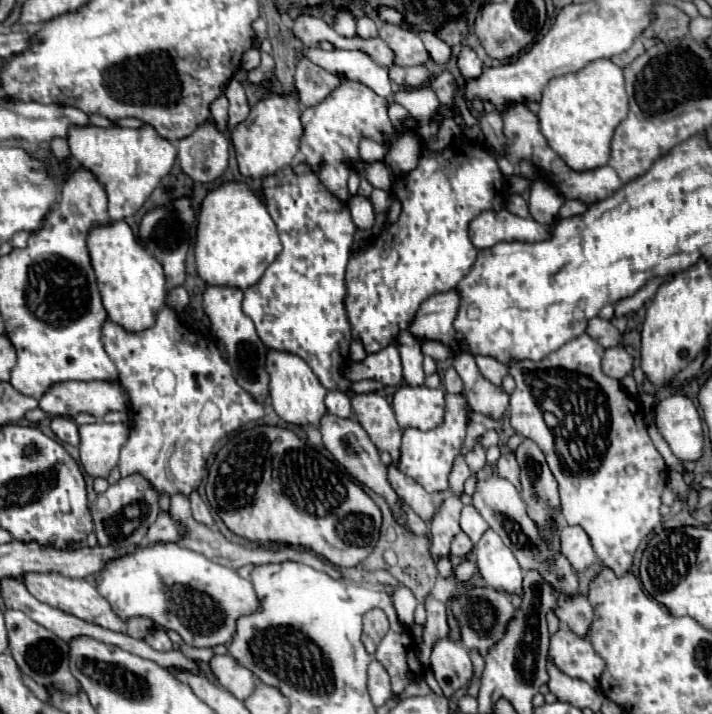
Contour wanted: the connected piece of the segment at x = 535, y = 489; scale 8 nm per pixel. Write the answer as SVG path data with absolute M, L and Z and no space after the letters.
M522 439L522 443L518 445L518 449L514 451L516 461L520 465L520 483L522 483L522 499L526 503L528 509L528 517L536 523L536 527L540 529L542 537L552 545L552 535L558 527L558 515L560 515L560 497L558 497L558 483L552 475L552 471L548 469L548 463L544 459L544 453L540 451L540 447L532 441L532 439Z

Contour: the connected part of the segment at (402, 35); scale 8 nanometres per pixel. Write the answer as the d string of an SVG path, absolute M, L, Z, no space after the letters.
M384 23L380 27L380 37L392 47L392 51L396 53L396 63L400 67L412 67L412 65L422 65L428 59L428 51L422 43L420 37L416 37L414 33Z

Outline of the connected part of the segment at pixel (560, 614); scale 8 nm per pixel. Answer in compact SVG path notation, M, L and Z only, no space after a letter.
M560 595L554 607L556 617L564 623L572 633L584 637L592 619L592 607L584 595Z

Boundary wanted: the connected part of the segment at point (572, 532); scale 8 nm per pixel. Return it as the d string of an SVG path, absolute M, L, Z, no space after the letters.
M566 525L560 529L560 551L576 571L584 571L596 561L590 537L578 525Z

